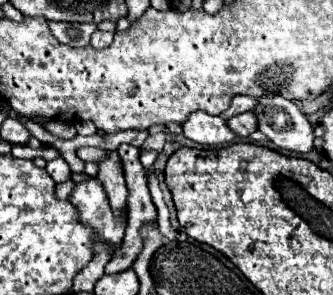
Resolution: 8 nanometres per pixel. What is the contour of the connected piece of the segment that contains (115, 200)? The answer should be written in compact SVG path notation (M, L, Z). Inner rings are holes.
M110 152L110 156L104 162L100 162L100 174L96 178L104 186L104 192L112 204L114 216L124 216L128 186L124 182L124 172L120 168L120 156L116 152Z

